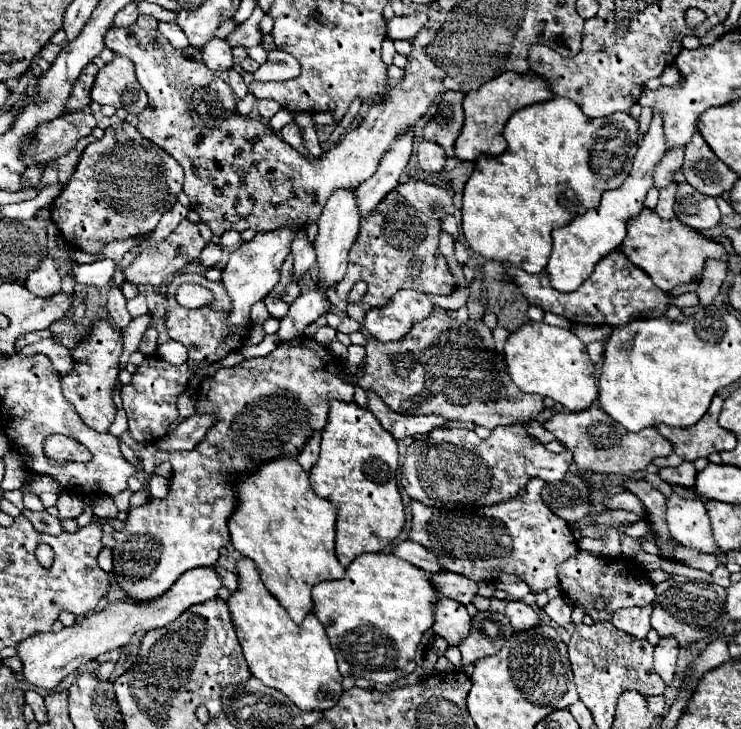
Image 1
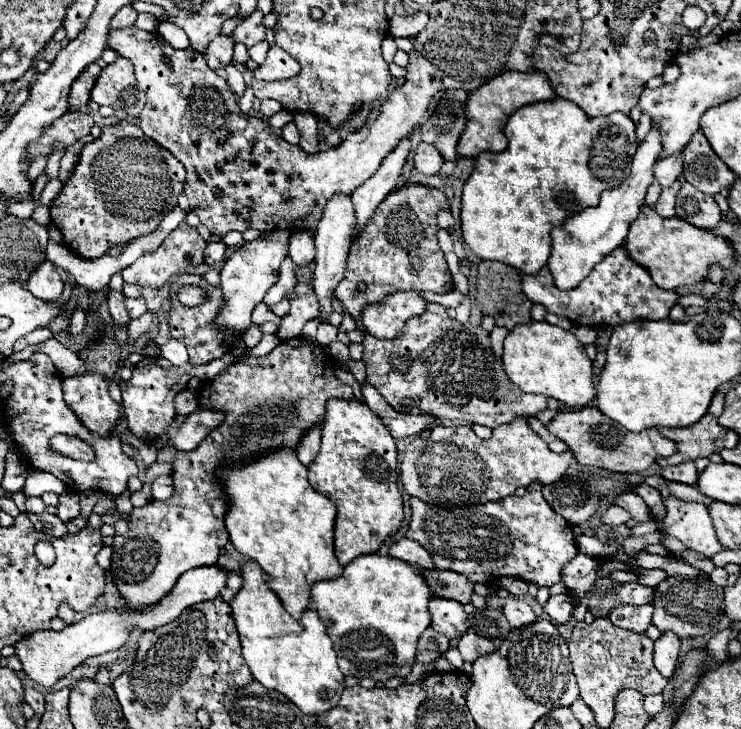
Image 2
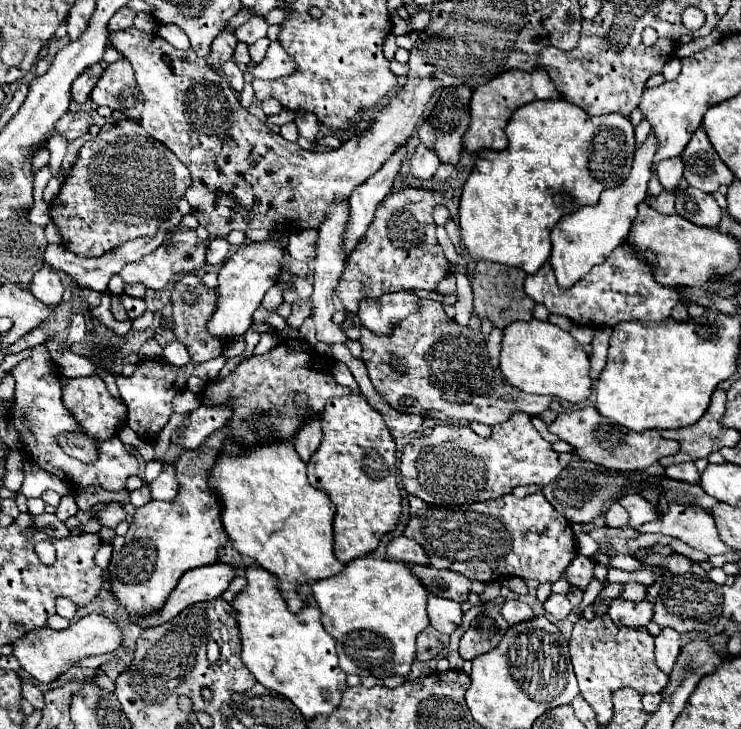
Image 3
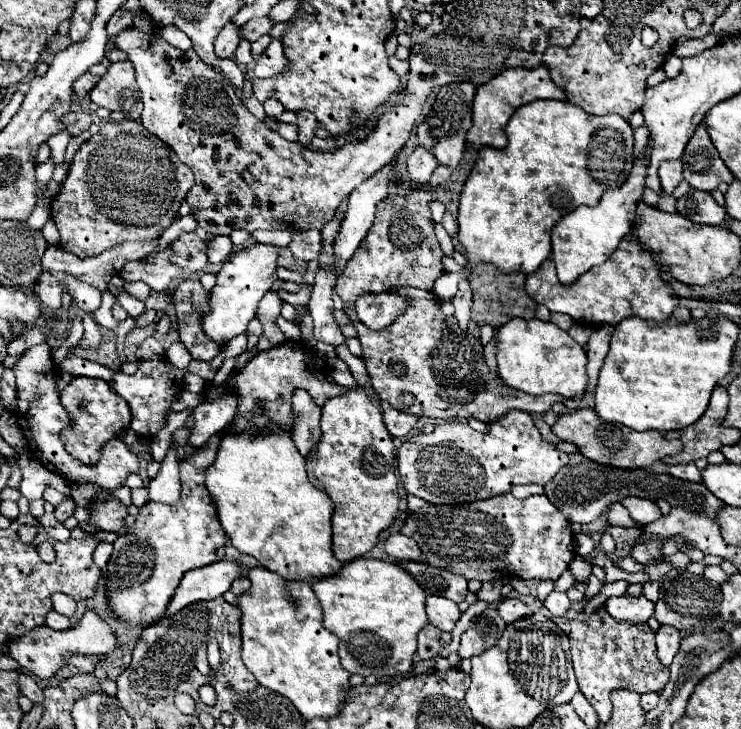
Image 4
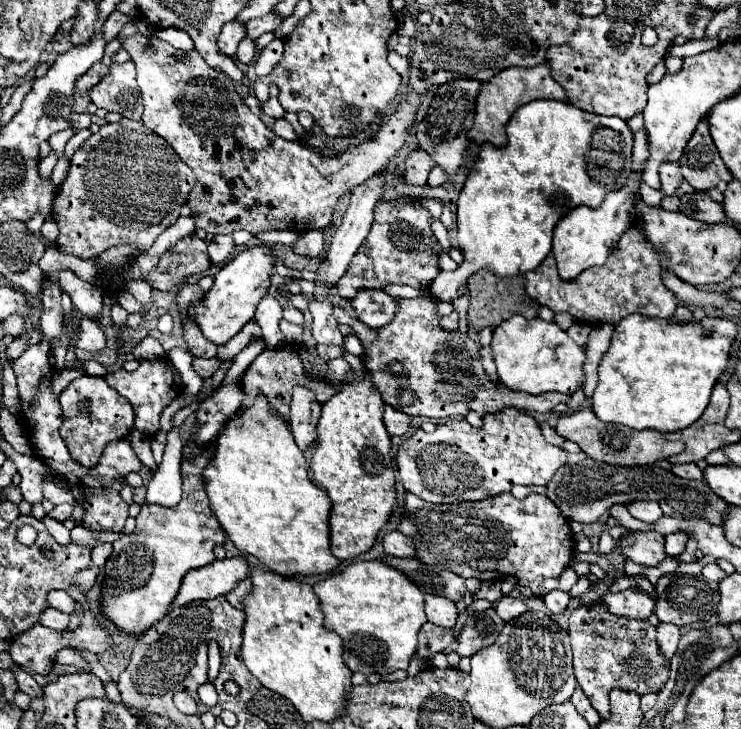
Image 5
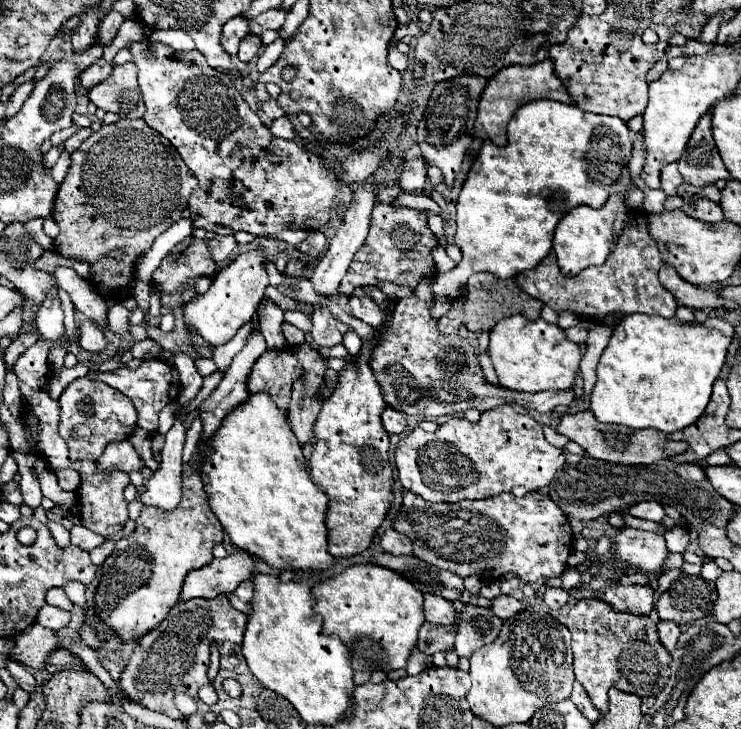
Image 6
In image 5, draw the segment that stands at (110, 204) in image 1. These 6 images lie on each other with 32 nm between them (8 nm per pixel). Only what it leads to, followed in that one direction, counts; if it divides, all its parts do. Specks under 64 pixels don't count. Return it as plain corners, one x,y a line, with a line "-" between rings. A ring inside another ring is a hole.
122,118
118,124
104,124
100,132
92,134
76,150
68,176
58,186
52,204
52,218
60,230
56,248
66,254
78,254
84,260
98,258
104,250
118,244
150,248
154,240
180,218
180,208
194,184
194,172
180,160
174,148
170,148
164,138
150,132
142,122

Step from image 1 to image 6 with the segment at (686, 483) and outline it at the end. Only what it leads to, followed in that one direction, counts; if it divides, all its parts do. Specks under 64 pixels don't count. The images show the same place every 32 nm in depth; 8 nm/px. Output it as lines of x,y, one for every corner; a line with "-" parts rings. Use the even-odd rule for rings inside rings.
680,464
676,472
686,480
704,480
704,470
698,464

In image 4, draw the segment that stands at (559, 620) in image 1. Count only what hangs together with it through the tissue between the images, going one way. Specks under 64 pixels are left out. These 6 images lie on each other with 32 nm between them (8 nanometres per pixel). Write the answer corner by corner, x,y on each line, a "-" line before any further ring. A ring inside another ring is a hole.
550,592
550,596
546,598
544,606
548,608
548,612
552,616
558,616
560,618
560,616
566,616
566,612
570,610
570,600
562,592

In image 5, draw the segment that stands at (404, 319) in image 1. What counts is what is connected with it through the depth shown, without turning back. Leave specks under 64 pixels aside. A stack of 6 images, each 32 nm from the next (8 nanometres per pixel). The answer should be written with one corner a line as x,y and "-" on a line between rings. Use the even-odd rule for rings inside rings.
362,290
358,292
356,300
352,300
352,308
356,312
356,318
360,318
366,326
378,330
384,324
392,322
392,316
396,314
400,300
392,298
386,292
380,290

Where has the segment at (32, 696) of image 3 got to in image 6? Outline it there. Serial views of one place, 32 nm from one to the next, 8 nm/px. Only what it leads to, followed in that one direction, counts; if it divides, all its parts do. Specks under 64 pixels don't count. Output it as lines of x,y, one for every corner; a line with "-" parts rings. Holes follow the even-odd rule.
10,660
6,668
10,670
10,674
14,676
14,680
18,682
18,686
20,686
22,690
26,690
28,694
34,694
34,692
36,692
36,680
34,680
34,676
32,676
24,666
20,666
18,662

